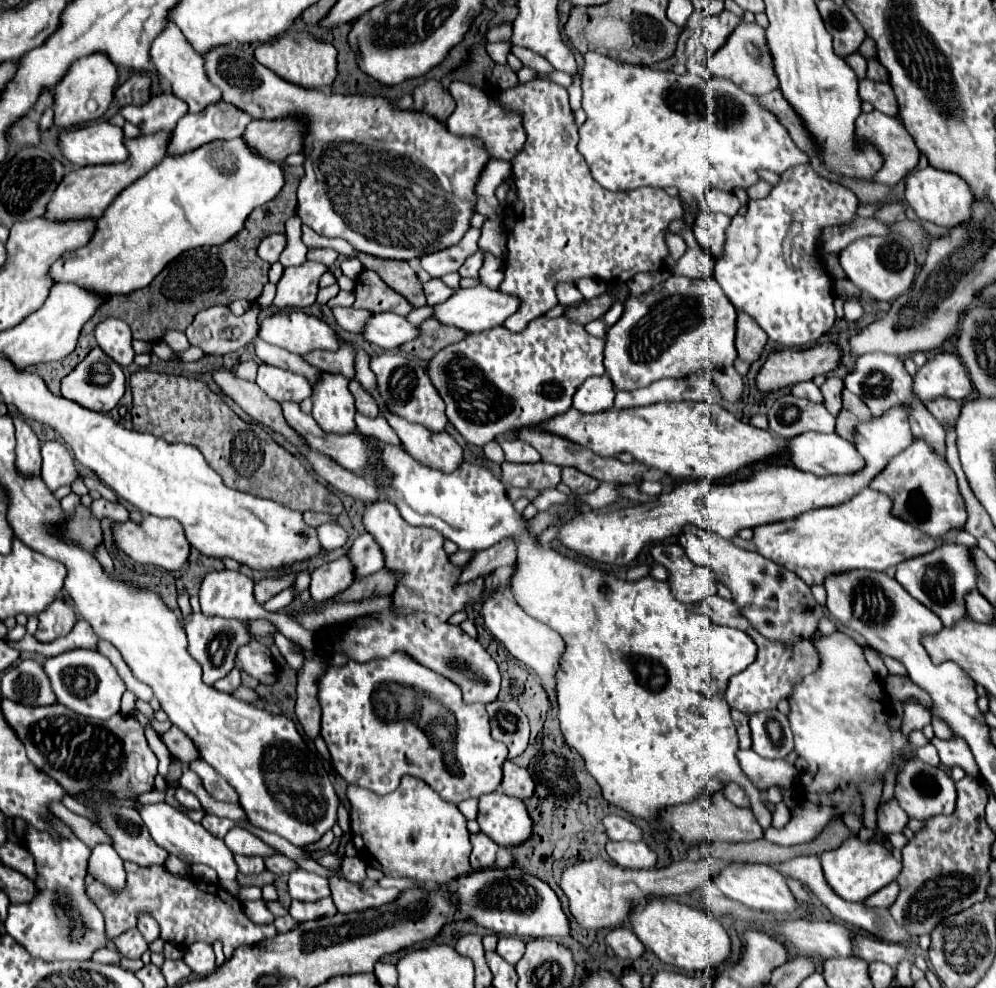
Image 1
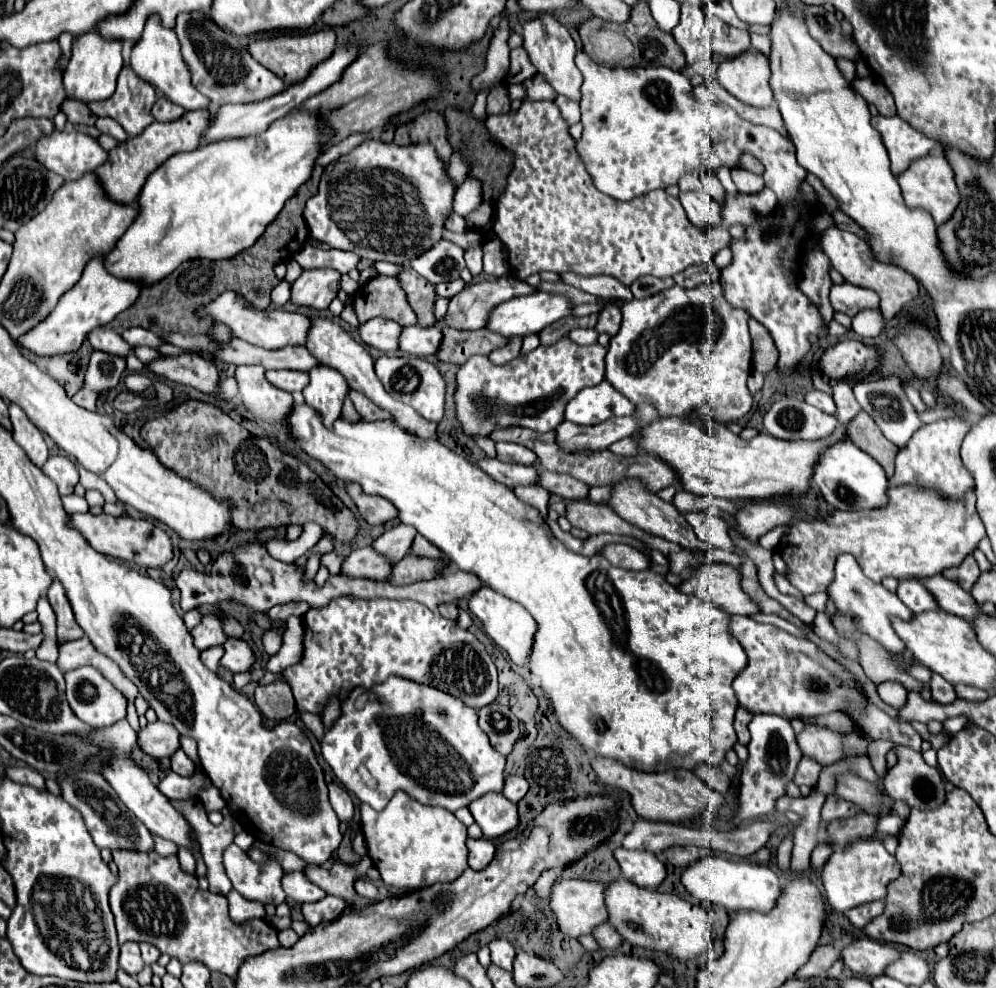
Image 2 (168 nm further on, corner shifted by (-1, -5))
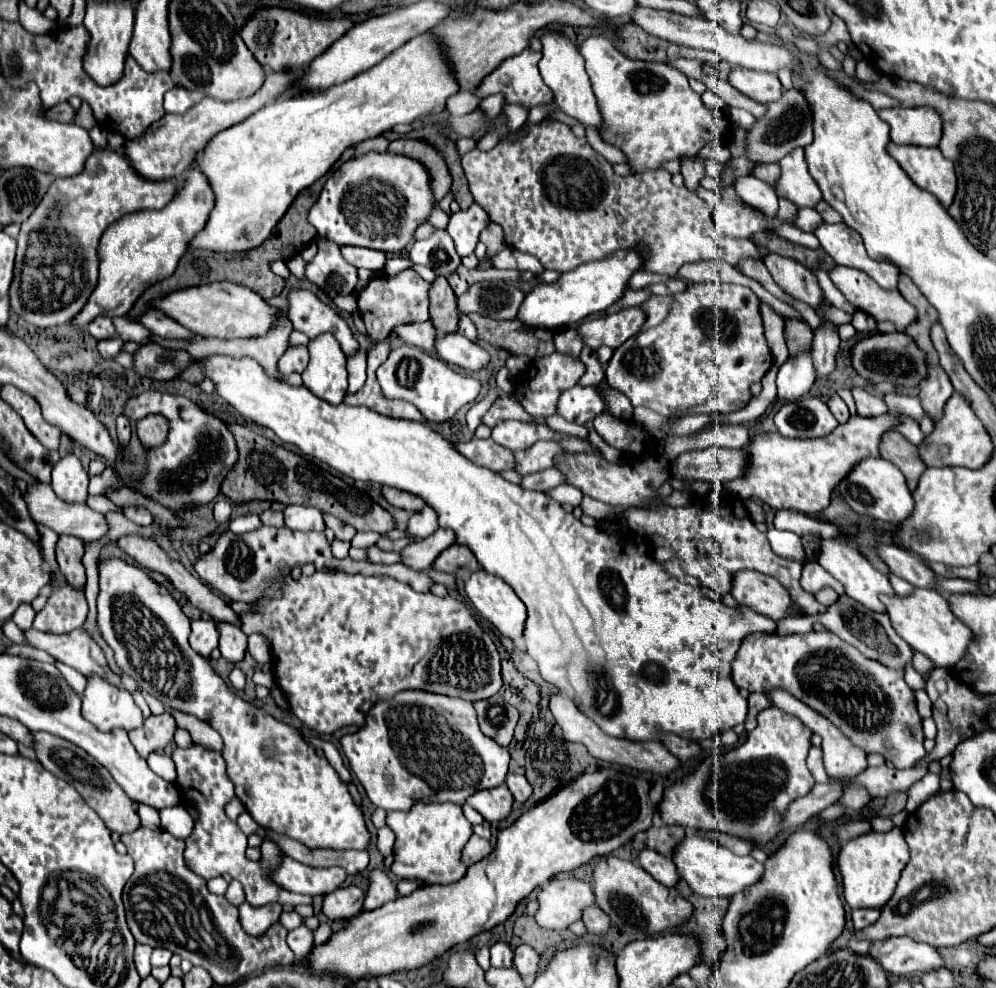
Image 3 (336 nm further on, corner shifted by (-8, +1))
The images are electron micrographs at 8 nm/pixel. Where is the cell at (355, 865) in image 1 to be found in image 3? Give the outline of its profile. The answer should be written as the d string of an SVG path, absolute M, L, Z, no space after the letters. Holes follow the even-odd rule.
M371 871L371 885L367 889L367 899L363 909L373 911L389 901L395 901L397 897L399 897L397 885L383 871Z

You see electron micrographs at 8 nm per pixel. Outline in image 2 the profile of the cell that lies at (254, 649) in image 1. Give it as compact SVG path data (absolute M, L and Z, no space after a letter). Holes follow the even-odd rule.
M228 637L228 641L224 643L224 659L222 659L222 667L230 669L232 673L242 673L242 671L250 671L252 665L256 663L256 655L250 649L250 645L242 639L232 639Z

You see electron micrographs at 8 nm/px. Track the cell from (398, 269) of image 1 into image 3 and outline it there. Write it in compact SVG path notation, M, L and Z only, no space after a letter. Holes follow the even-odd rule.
M437 277L429 297L431 297L433 327L437 329L437 333L455 333L463 313L459 311L457 297L445 277Z

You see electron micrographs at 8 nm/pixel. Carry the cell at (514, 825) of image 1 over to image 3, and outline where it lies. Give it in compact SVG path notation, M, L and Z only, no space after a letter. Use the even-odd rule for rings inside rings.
M505 785L495 789L483 789L467 797L467 805L477 809L487 821L501 821L511 813L513 797Z

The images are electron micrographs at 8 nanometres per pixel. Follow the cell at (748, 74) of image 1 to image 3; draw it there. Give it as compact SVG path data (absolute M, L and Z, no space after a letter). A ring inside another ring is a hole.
M737 67L731 71L729 83L737 91L747 95L749 99L763 103L763 105L777 101L783 93L783 85L777 79L777 75L763 73L763 71L751 71L751 69L743 69L743 67Z

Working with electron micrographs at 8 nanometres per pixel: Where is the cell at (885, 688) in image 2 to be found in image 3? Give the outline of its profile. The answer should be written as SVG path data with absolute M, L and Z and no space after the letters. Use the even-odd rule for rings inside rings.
M924 689L915 691L917 711L922 719L932 716L932 703Z

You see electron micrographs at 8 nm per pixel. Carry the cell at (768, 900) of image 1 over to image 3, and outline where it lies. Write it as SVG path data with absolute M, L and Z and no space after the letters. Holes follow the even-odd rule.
M687 833L685 839L675 847L673 863L679 875L689 883L689 887L703 897L733 897L735 893L759 881L759 877L763 877L763 865L757 863L751 855L747 857L735 855L725 845L693 833Z

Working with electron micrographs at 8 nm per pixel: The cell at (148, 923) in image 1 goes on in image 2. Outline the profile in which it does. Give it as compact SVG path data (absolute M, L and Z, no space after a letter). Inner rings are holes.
M140 943L140 949L142 949L142 957L144 957L144 963L146 963L146 965L158 961L160 951L158 951L152 943Z

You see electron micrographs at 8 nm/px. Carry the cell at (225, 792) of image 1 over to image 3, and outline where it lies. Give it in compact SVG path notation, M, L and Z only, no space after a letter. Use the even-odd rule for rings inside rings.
M167 709L167 711L175 717L175 723L179 727L183 727L183 729L187 729L191 733L191 737L195 741L199 741L201 745L209 745L209 749L215 749L215 751L223 749L221 735L213 727L209 727L205 721L197 719L191 713L183 713L183 711L177 711L177 709Z

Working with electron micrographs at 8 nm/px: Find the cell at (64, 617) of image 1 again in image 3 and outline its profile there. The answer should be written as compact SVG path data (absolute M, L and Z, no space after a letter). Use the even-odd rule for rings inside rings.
M59 535L55 553L57 553L57 563L59 563L59 573L67 577L67 583L73 587L83 587L87 581L85 567L81 563L81 557L85 553L83 541L71 535Z

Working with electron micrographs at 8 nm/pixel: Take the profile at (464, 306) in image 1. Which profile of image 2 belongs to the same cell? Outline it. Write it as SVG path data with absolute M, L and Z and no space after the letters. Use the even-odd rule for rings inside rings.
M532 293L526 297L514 297L508 299L506 303L498 303L494 309L490 309L488 319L486 319L486 329L504 335L504 337L512 337L512 335L530 335L536 331L542 331L544 327L548 327L550 323L554 323L556 319L570 315L572 309L572 301L562 297L562 295L550 295L550 293Z

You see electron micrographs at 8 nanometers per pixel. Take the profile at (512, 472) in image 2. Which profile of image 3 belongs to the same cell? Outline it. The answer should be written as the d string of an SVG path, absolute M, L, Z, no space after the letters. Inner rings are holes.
M473 437L467 443L455 443L455 449L479 467L487 467L491 471L511 469L511 451L503 449L501 445L497 445L491 439Z

